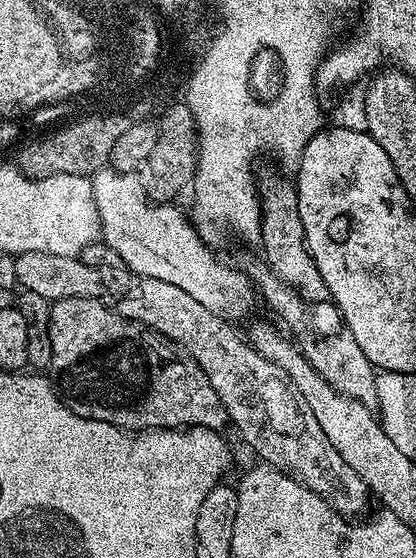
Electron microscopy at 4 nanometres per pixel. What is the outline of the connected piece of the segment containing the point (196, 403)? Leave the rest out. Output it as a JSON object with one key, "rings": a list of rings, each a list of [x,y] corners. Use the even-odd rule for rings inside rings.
{"rings":[[[71,297],[61,301],[51,302],[50,311],[50,351],[52,352],[52,364],[50,366],[51,376],[54,378],[54,384],[60,400],[68,406],[71,413],[82,415],[86,419],[94,419],[102,423],[117,425],[125,431],[147,431],[150,429],[182,429],[185,427],[199,427],[202,429],[223,430],[223,425],[229,424],[228,412],[226,407],[218,399],[214,392],[214,386],[210,384],[210,379],[206,379],[206,371],[198,367],[198,363],[185,349],[175,345],[173,341],[168,340],[160,333],[153,333],[144,325],[139,325],[136,321],[126,319],[120,313],[116,313],[109,305],[103,301],[95,301],[93,297]]]}

